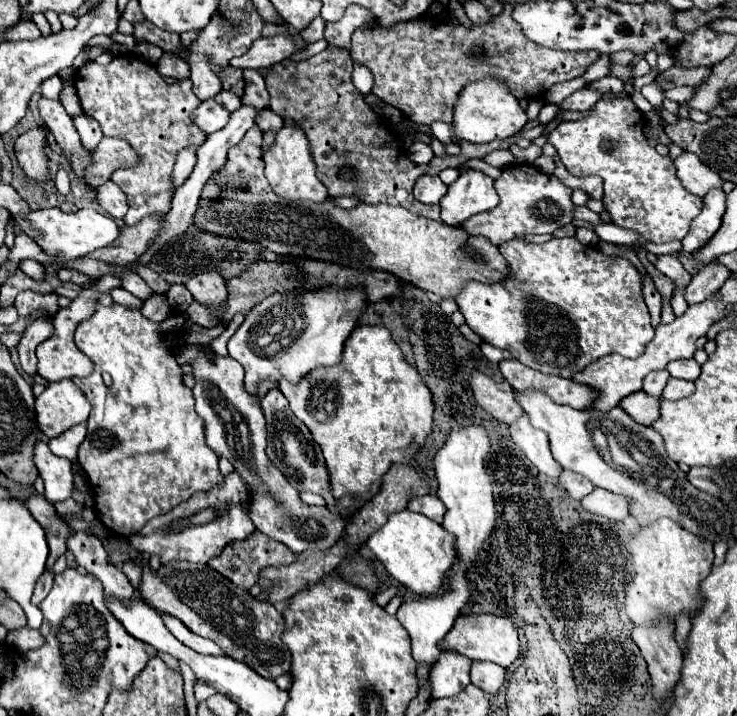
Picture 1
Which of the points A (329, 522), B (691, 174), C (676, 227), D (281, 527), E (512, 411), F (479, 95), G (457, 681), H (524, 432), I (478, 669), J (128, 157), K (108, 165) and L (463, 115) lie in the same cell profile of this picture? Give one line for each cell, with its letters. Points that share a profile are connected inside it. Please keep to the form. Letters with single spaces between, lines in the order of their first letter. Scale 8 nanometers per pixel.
A D
B
C
E
F L
G
H
I
J K

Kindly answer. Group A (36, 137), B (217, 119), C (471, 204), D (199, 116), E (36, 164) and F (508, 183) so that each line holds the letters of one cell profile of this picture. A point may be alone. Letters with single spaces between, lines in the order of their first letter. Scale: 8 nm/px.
A E
B D
C
F

